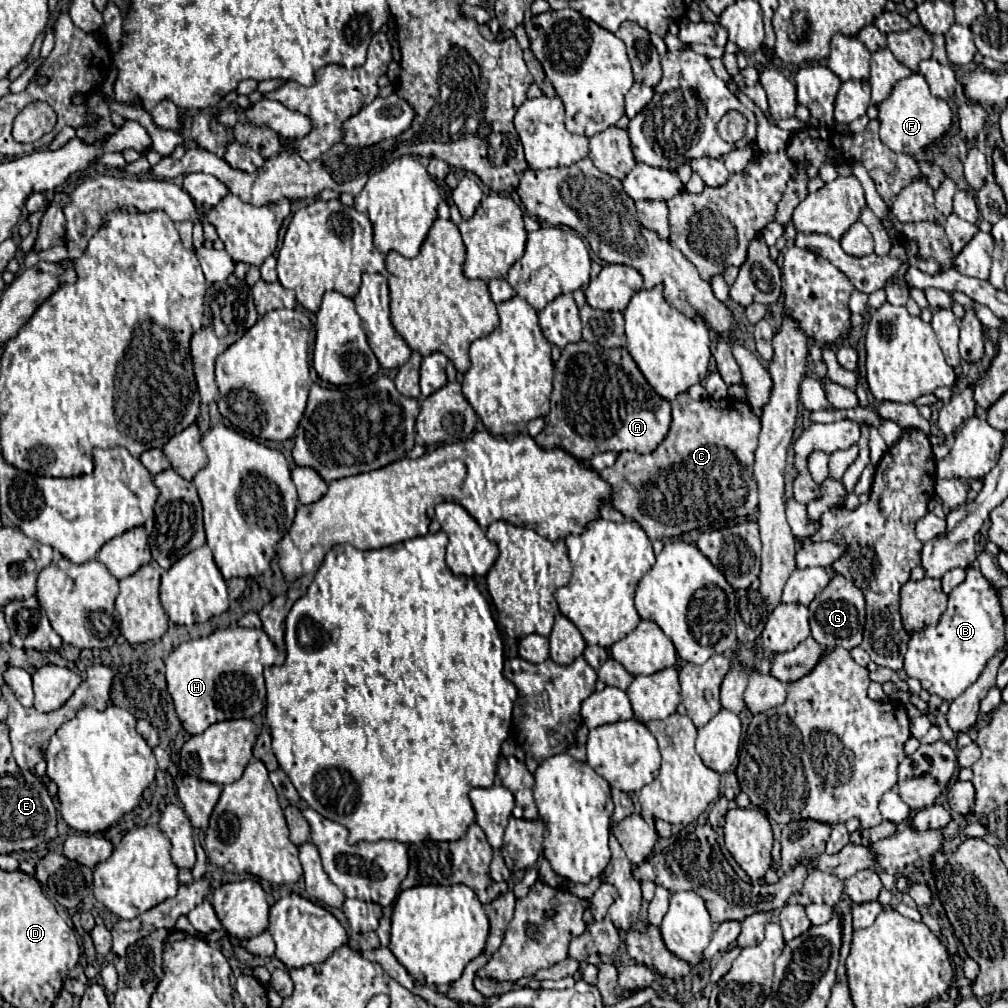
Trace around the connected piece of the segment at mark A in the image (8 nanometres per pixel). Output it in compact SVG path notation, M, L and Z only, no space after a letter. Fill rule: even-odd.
M582 340L562 348L554 370L550 412L544 416L544 424L544 430L534 438L544 450L562 448L574 458L592 458L602 452L620 454L624 450L650 454L668 434L672 406L652 390L626 348L606 350L600 344ZM622 360L630 360L630 376L624 372Z

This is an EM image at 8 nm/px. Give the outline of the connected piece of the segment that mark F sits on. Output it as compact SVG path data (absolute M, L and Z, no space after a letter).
M914 72L912 76L896 82L890 96L878 104L878 120L880 120L880 140L894 152L918 154L924 146L940 140L944 132L952 124L950 106L932 96L924 76Z

